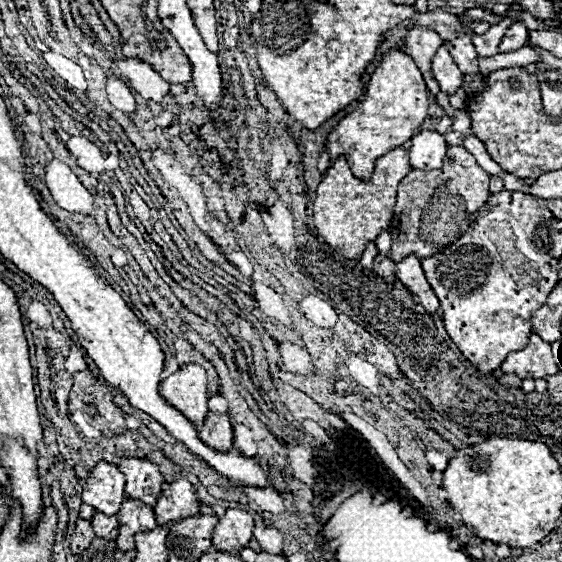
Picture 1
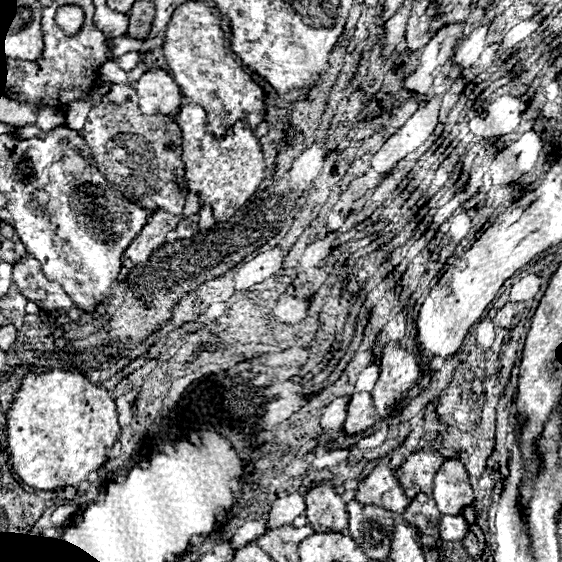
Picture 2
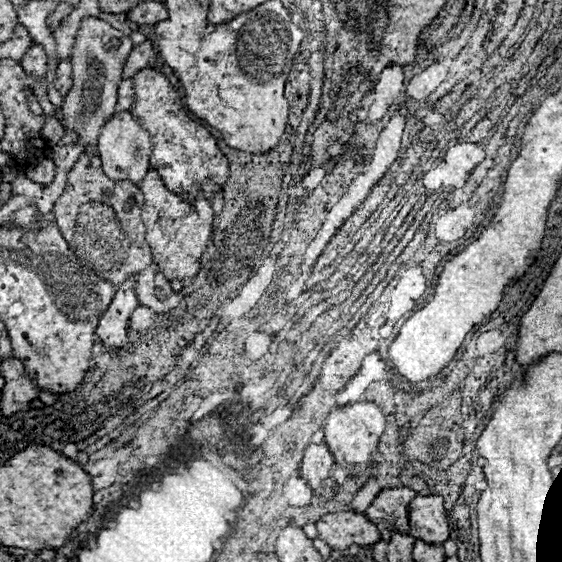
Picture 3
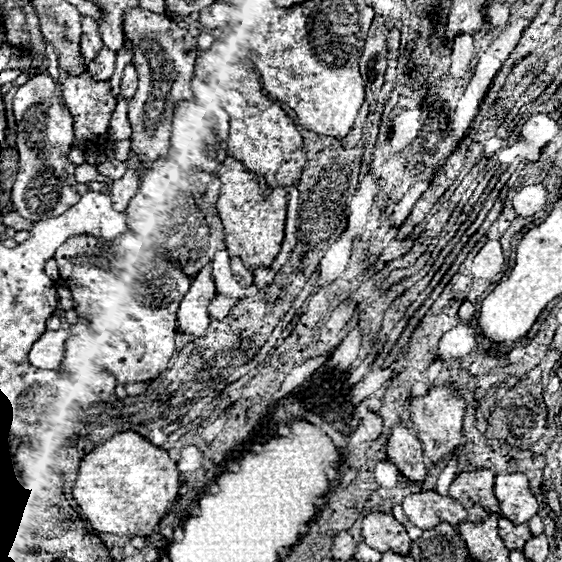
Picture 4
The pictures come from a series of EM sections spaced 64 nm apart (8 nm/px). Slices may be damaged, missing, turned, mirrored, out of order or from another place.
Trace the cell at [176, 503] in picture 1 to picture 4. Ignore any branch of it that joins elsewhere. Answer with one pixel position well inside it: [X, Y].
[427, 510]

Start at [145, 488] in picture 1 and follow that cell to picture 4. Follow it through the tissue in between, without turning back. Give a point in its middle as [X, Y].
[474, 490]

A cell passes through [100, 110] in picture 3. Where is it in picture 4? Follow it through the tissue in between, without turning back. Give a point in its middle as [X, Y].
[164, 55]

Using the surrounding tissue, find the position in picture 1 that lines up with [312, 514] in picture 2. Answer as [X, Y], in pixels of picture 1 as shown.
[245, 541]

